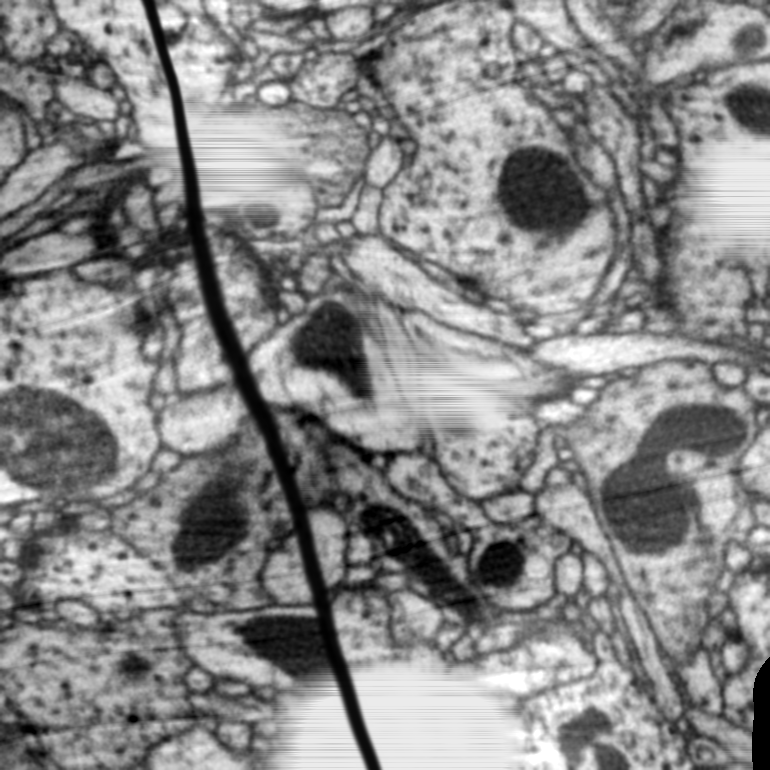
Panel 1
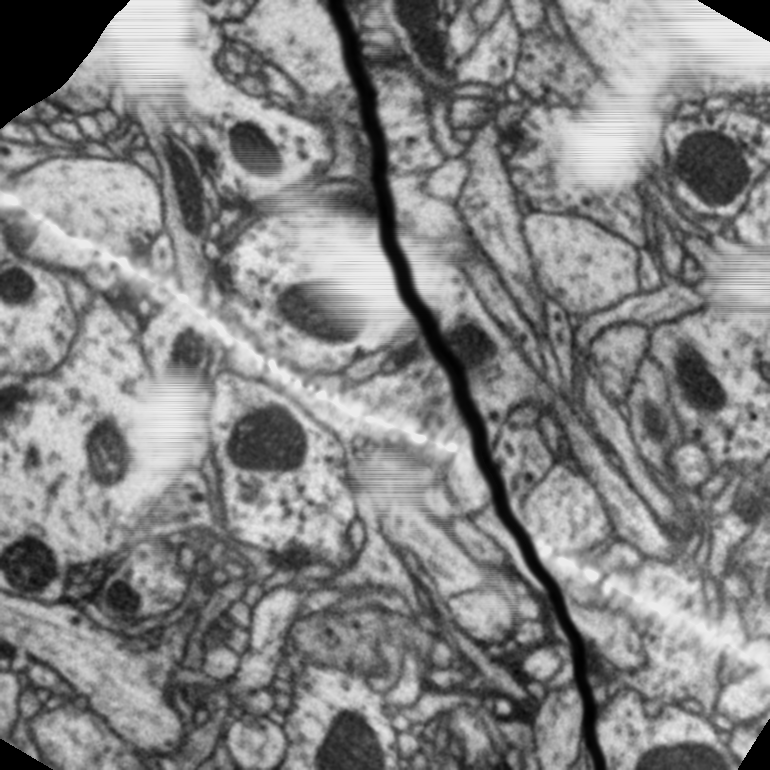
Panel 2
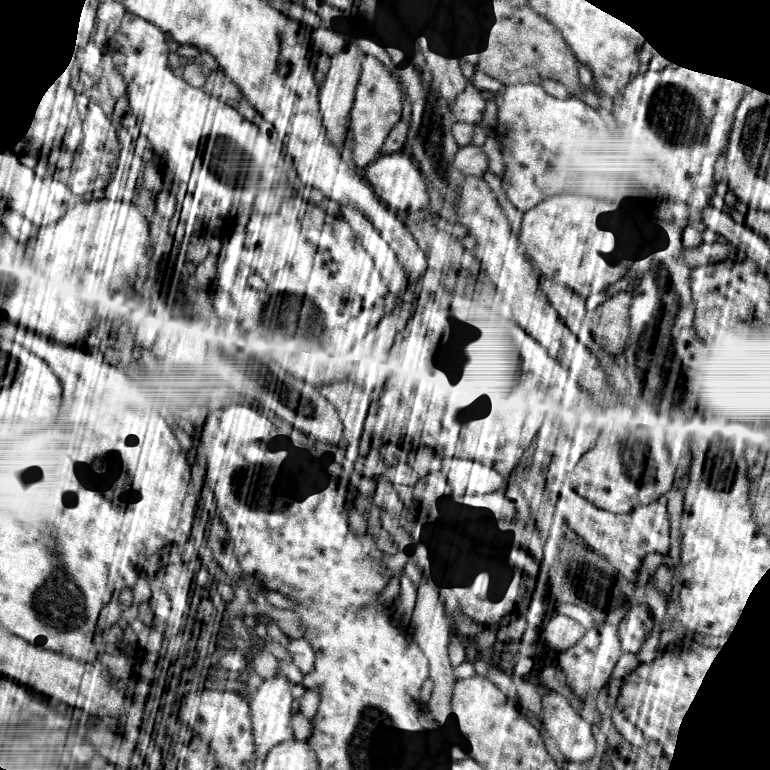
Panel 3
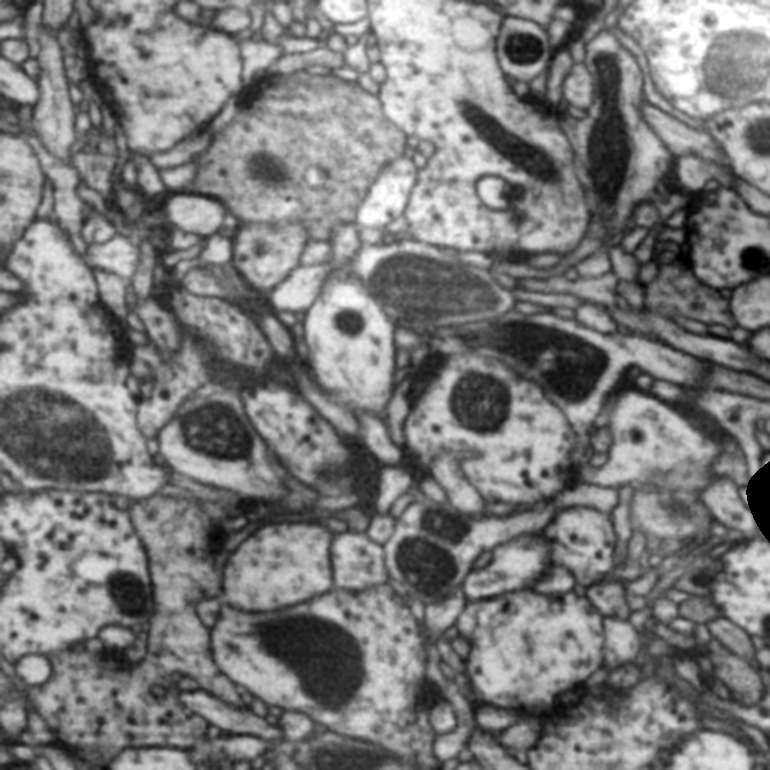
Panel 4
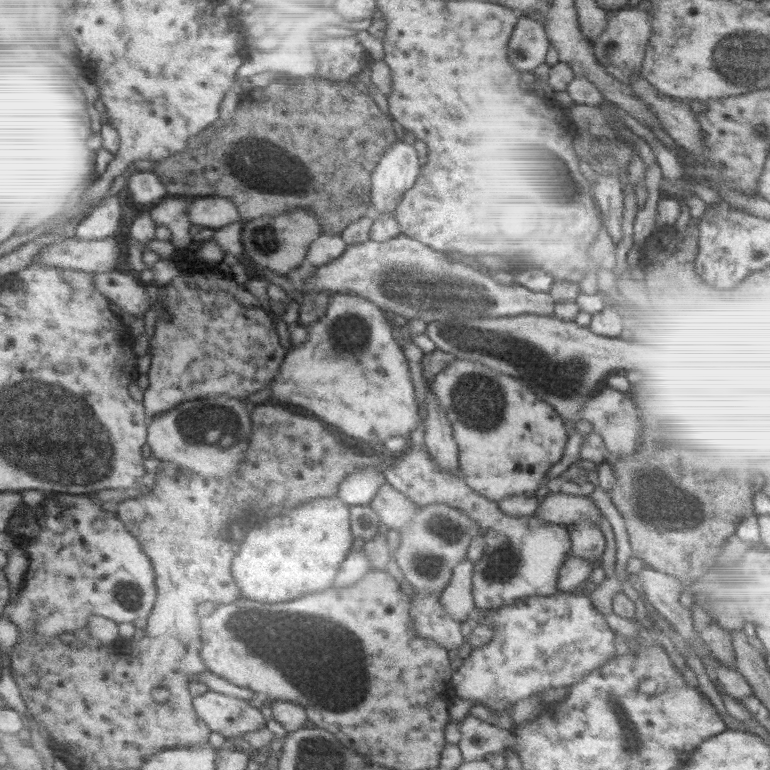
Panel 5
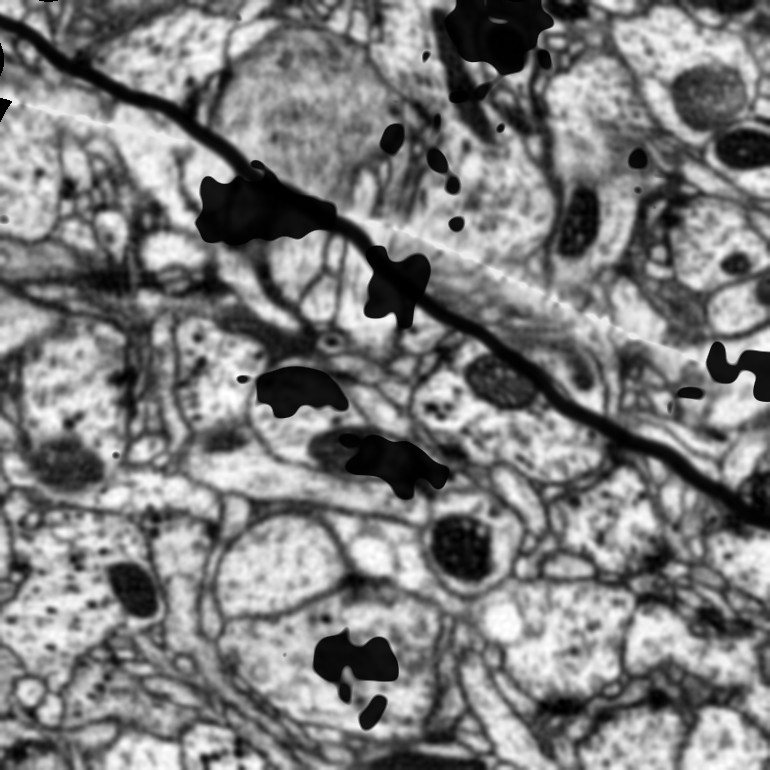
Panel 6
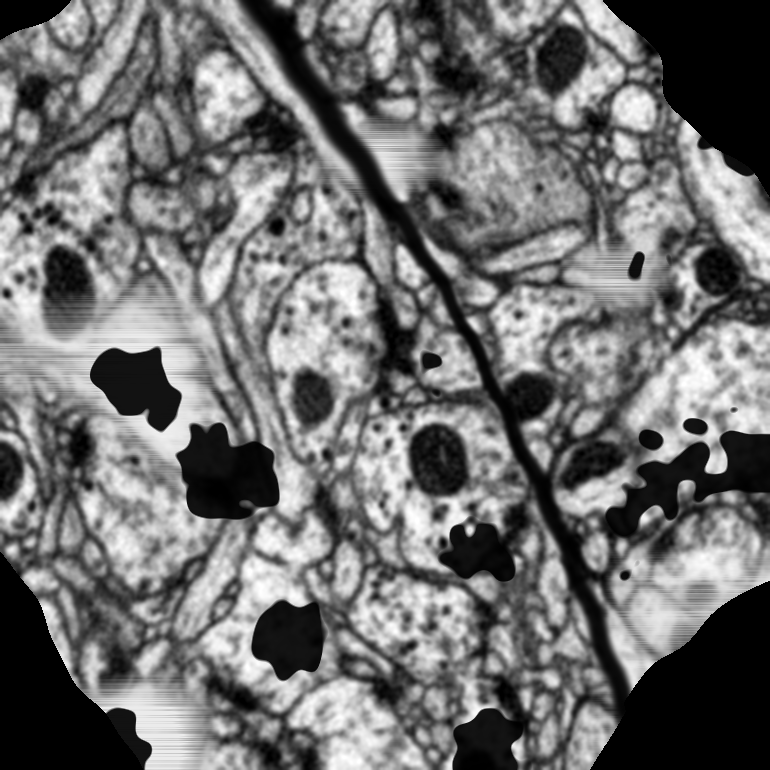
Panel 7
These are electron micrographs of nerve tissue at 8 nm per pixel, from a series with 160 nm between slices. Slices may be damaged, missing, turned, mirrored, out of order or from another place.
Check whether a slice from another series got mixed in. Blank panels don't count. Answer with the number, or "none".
none

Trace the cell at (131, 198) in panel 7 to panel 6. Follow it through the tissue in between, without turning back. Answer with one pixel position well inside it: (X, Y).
(146, 449)

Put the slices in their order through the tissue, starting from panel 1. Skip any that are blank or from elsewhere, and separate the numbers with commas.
1, 5, 4, 6, 7, 2, 3

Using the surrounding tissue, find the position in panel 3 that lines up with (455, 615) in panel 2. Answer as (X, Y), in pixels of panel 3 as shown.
(461, 603)

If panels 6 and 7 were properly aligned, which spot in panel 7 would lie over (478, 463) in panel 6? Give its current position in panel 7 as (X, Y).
(359, 495)

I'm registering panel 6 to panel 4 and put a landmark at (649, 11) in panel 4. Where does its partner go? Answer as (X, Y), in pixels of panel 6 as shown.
(630, 29)

